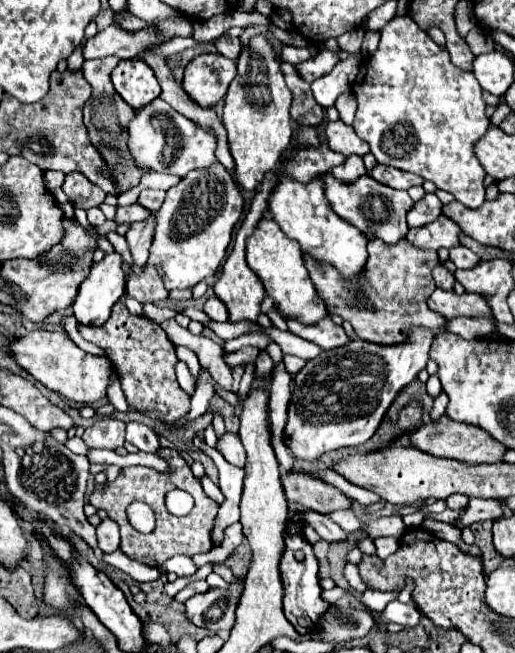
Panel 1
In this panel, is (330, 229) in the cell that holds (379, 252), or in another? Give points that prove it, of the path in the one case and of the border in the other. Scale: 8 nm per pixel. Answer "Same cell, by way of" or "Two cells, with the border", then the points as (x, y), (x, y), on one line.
Two cells, with the border (359, 279), (361, 276), (363, 276), (363, 274), (365, 274), (366, 263), (368, 262), (369, 257), (367, 250), (369, 241)

